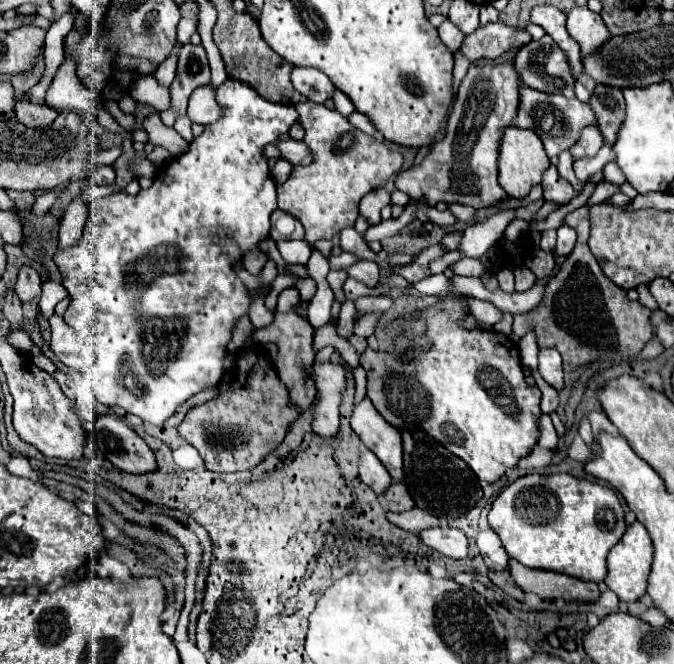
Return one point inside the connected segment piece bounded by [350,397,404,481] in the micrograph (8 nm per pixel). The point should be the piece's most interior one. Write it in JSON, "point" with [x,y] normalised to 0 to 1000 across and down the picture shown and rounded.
{"point":[565,660]}

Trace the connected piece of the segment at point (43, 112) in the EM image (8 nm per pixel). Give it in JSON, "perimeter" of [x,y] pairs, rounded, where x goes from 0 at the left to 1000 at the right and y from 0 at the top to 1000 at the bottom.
{"perimeter":[[[24,152],[24,176],[39,191],[68,194],[86,176],[86,167],[71,158],[45,158],[39,152]]]}

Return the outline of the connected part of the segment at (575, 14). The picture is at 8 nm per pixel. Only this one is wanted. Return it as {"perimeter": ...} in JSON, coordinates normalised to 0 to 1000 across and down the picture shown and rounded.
{"perimeter":[[[849,11],[843,17],[843,50],[861,65],[864,80],[878,80],[893,62],[905,56],[890,20],[872,11]]]}

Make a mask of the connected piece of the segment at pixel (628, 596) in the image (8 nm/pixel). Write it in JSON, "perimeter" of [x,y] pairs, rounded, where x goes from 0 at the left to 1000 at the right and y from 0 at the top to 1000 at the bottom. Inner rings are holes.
{"perimeter":[[[941,785],[929,797],[923,812],[905,827],[902,866],[899,866],[896,878],[917,896],[920,905],[938,908],[938,905],[947,905],[953,896],[958,896],[961,866],[964,866],[964,851],[967,851],[967,833],[970,833],[970,821],[967,821],[964,803],[958,800],[958,794],[950,785]]]}

